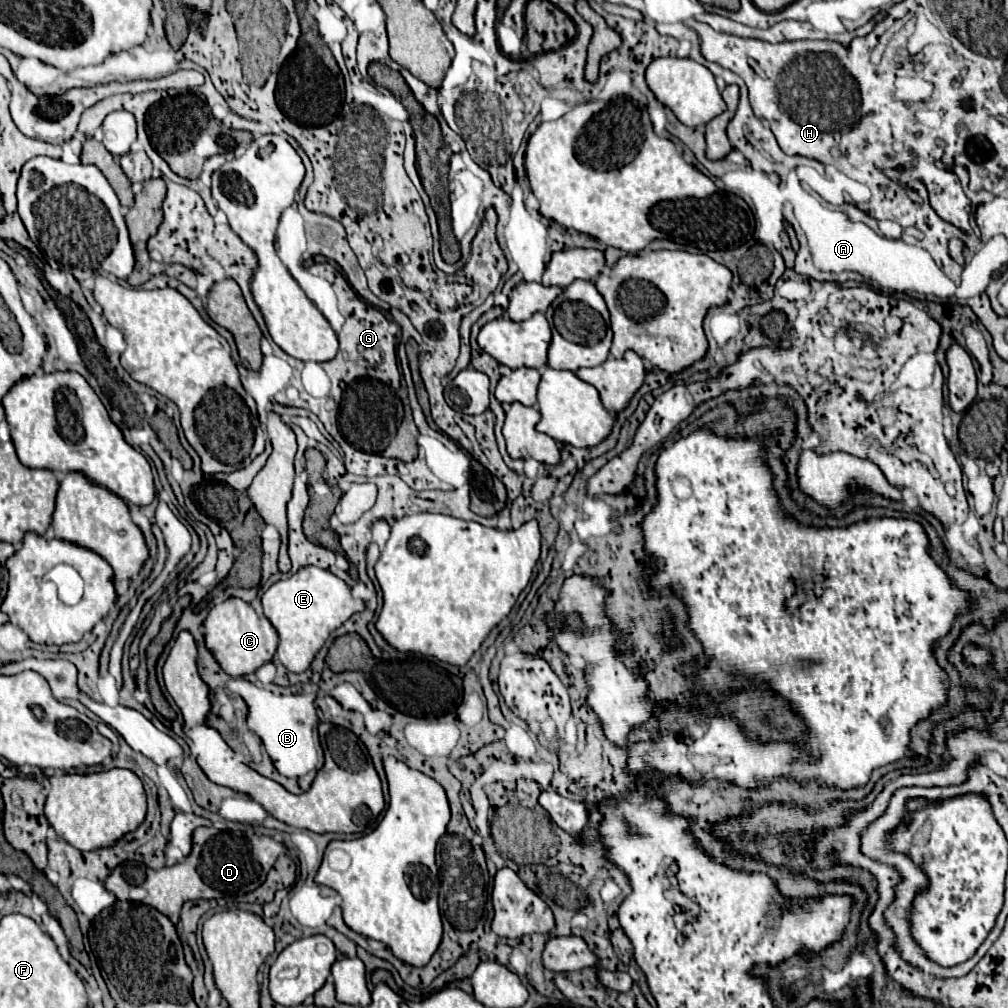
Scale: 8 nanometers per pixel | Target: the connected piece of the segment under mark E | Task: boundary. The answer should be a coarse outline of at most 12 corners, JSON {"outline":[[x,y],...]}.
{"outline":[[302,567],[262,595],[280,663],[310,667],[364,609],[328,569]]}

